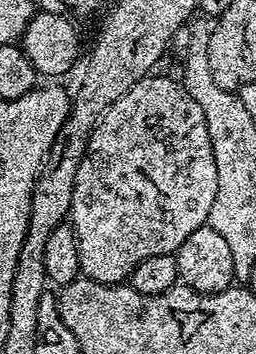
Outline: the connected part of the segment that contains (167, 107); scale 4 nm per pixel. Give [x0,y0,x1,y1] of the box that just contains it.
[70,75,218,285]

